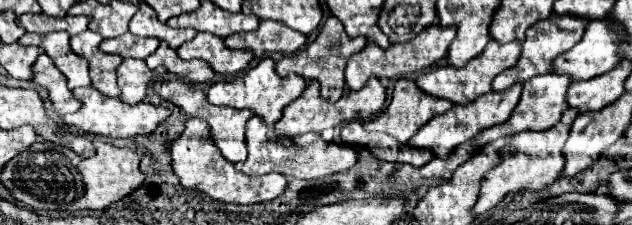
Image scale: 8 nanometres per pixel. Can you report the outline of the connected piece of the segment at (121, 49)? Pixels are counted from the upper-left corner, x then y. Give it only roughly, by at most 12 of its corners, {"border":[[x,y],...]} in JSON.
{"border":[[132,32],[102,40],[104,52],[146,60],[158,48],[156,38]]}

